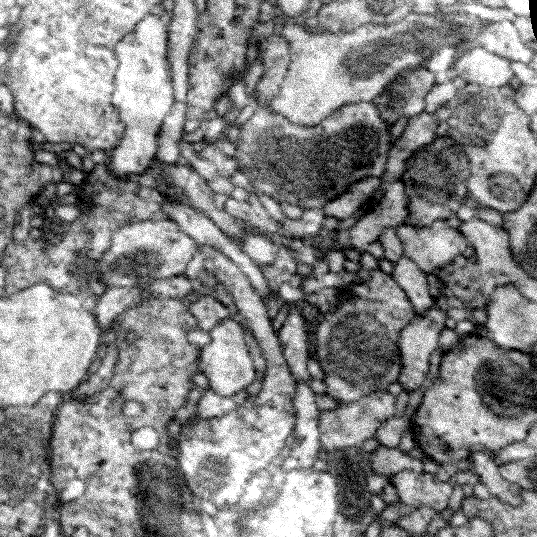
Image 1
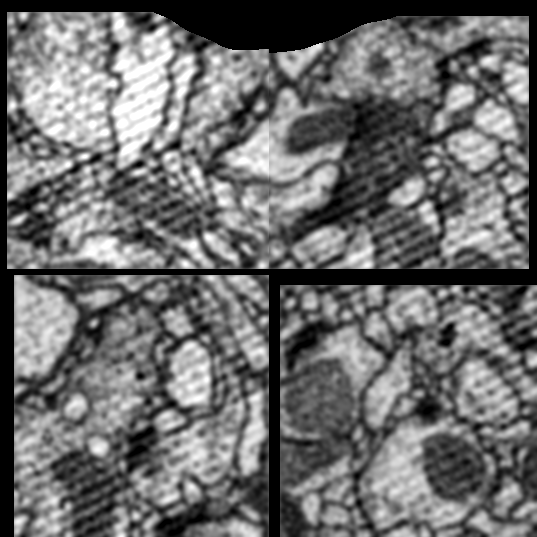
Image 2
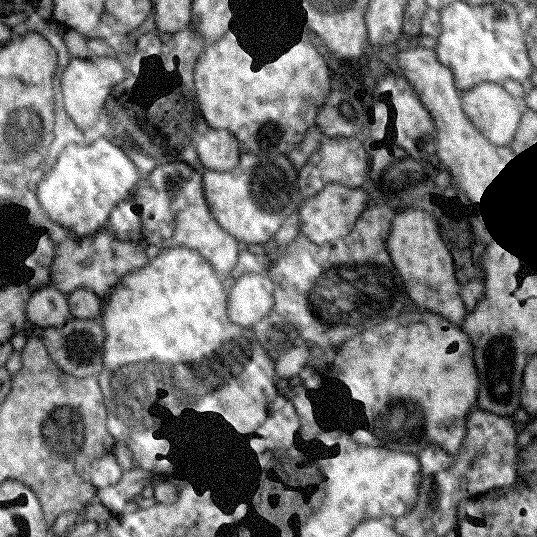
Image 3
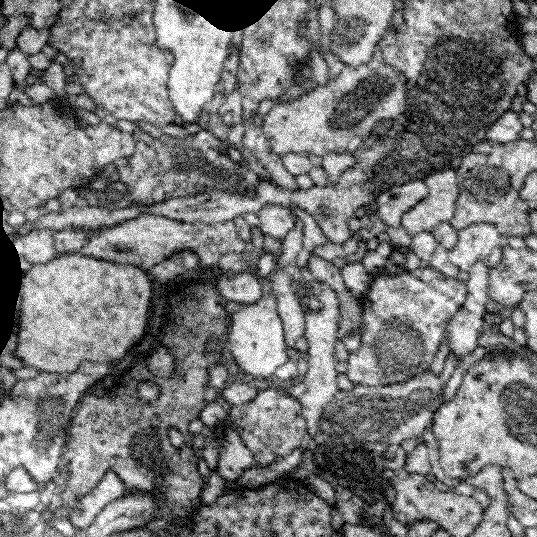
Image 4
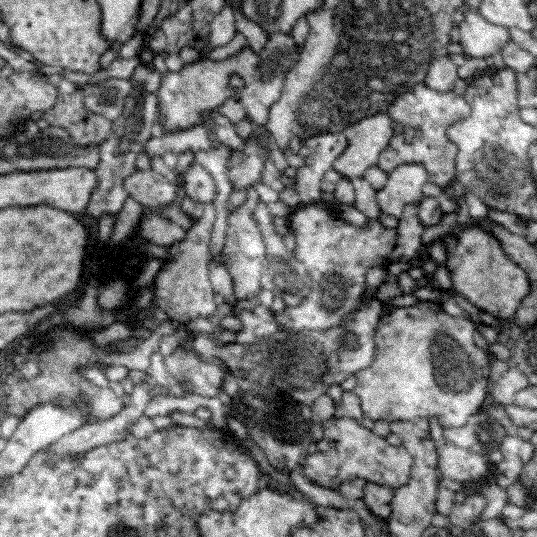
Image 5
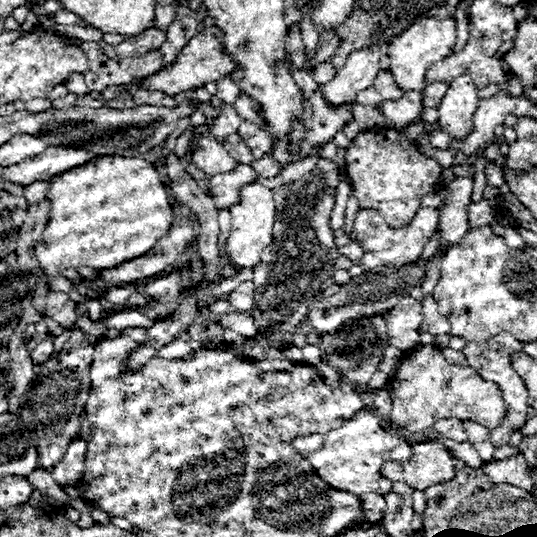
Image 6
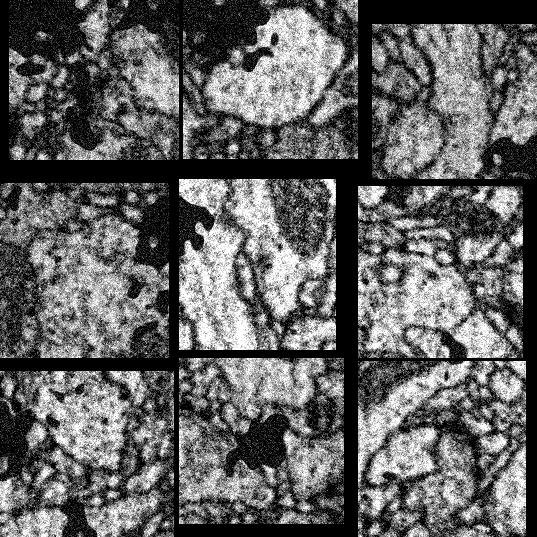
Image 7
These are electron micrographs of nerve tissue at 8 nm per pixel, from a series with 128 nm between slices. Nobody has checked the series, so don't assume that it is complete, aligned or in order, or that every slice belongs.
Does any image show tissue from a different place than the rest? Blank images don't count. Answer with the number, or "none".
3

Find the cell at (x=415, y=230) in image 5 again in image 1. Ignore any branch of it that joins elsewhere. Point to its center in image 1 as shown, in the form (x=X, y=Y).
(x=417, y=341)

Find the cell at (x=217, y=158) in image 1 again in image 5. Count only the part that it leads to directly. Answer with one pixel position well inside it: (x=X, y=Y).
(x=233, y=108)

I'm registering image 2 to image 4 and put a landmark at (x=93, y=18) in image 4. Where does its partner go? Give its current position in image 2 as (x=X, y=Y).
(x=41, y=40)

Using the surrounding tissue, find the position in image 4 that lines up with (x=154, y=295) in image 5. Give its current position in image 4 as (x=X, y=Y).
(x=230, y=345)

